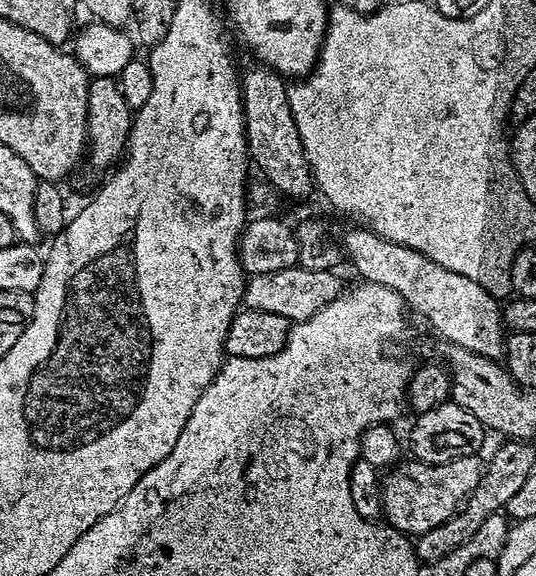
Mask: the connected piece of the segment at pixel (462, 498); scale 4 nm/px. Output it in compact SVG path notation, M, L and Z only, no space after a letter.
M476 455L460 456L458 460L448 460L442 464L424 464L416 458L408 459L402 459L384 473L381 482L381 507L384 519L389 519L391 527L398 528L401 532L410 532L411 537L418 538L437 526L443 526L458 514L459 509L475 490L476 484L480 482L483 464L481 460L477 461Z

